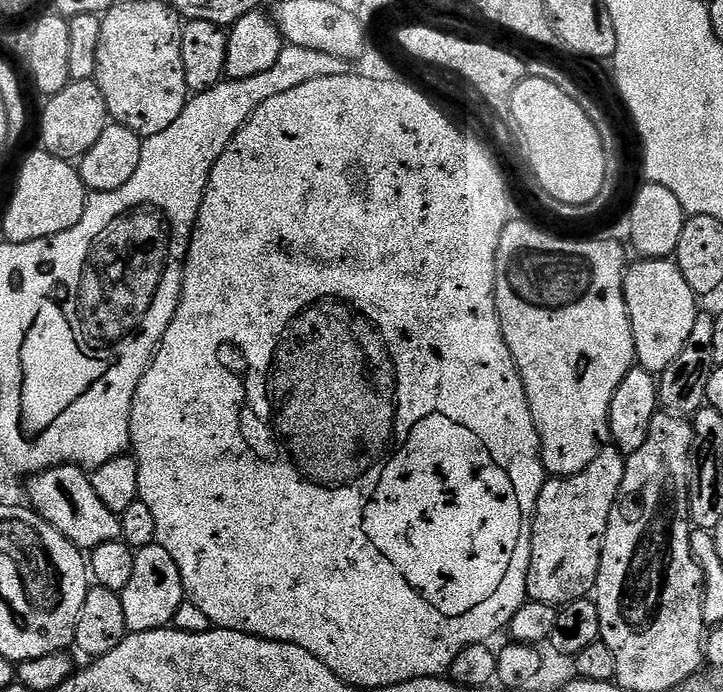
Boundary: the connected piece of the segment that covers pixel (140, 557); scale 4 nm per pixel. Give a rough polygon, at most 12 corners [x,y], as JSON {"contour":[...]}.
{"contour":[[161,544],[135,549],[118,593],[128,632],[167,628],[186,601]]}

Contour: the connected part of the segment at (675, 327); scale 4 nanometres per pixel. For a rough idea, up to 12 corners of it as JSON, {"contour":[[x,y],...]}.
{"contour":[[675,259],[624,273],[636,364],[682,354],[698,297]]}

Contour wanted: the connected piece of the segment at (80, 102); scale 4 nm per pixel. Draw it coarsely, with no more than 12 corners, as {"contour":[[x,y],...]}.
{"contour":[[95,80],[47,97],[43,151],[79,161],[110,123]]}

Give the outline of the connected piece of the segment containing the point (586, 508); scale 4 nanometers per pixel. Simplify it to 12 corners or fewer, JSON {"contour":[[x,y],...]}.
{"contour":[[605,446],[545,479],[532,517],[528,600],[595,589],[624,477]]}

